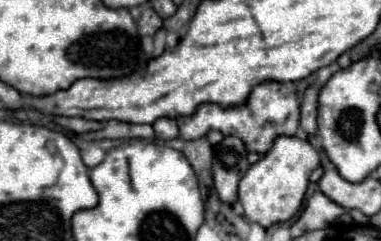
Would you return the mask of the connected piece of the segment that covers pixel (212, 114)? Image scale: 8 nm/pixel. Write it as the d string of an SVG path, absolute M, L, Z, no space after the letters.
M267 81L267 83L253 87L243 105L221 107L217 103L201 103L193 115L177 117L177 125L179 125L183 139L199 139L199 137L205 137L211 129L217 129L223 135L239 137L245 143L247 151L263 155L271 149L271 145L277 137L297 133L297 127L299 127L297 93L291 83Z

